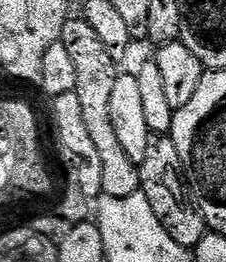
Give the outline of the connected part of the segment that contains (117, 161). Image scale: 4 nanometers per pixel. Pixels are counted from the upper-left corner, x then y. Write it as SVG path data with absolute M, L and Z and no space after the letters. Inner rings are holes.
M83 16L69 17L60 33L59 42L66 44L70 57L74 59L74 69L78 76L75 92L82 107L86 128L102 160L102 195L134 196L141 193L140 167L130 160L130 156L126 156L122 143L114 133L114 124L110 124L110 95L118 73L117 59L108 51L106 44L102 44L94 28L90 28Z

